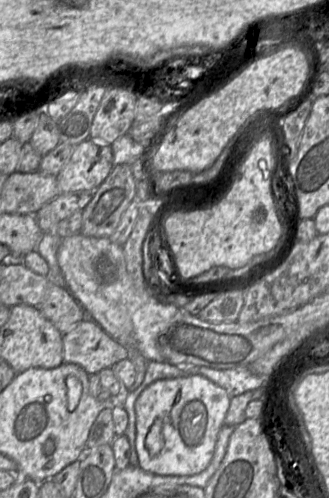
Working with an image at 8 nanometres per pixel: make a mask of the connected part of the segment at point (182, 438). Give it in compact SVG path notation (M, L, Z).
M201 375L150 384L135 403L138 466L161 476L192 476L204 471L214 455L230 399L223 388Z

